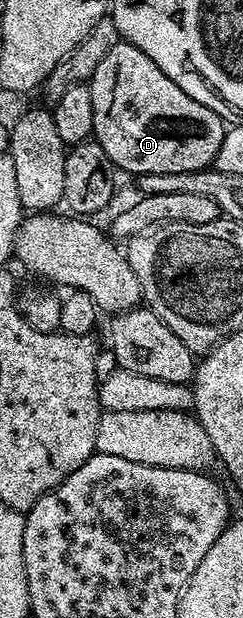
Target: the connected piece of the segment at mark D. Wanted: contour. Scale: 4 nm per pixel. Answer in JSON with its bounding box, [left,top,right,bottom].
[89,41,227,176]

